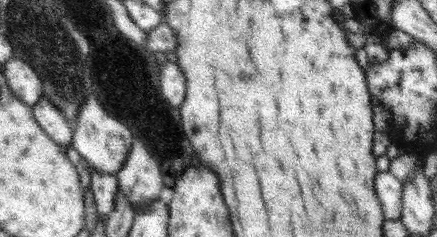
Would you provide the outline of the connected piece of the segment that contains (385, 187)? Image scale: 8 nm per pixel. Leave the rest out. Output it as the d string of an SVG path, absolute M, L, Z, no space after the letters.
M378 171L376 180L376 194L380 199L385 220L401 218L403 185L390 171Z

